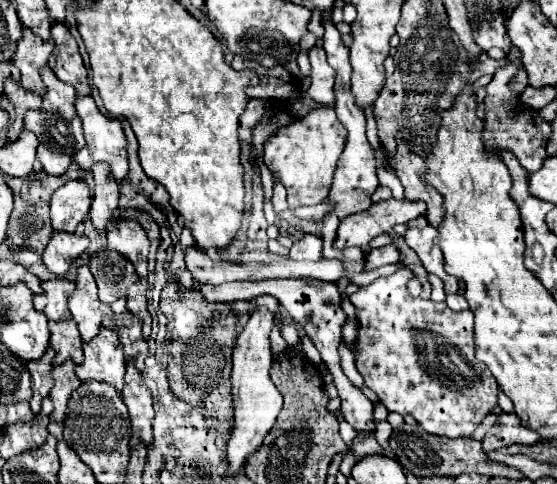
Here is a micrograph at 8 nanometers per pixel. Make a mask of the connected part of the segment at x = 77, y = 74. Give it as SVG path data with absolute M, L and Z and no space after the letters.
M52 20L50 32L52 32L56 46L48 60L48 66L54 70L54 74L62 82L72 84L80 96L88 96L90 94L88 72L86 72L82 56L78 52L78 44L72 38L72 34L68 32L68 26L64 22Z

